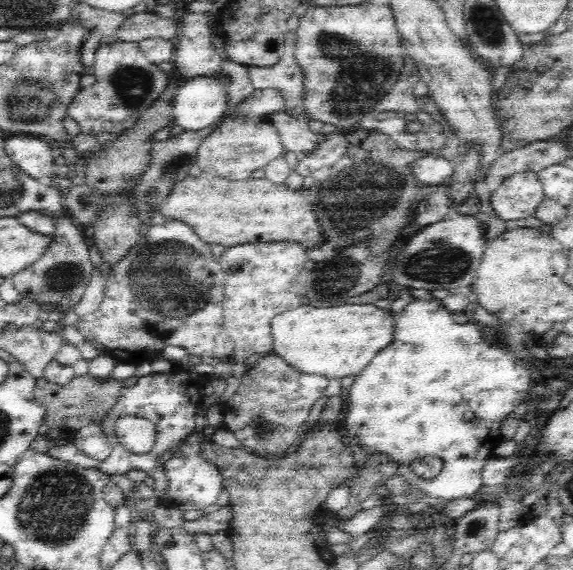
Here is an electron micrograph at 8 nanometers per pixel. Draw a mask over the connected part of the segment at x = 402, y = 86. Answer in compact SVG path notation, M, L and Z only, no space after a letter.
M406 55L404 67L398 81L393 85L393 88L373 107L372 111L366 113L356 127L367 130L377 130L375 123L377 122L376 115L383 111L406 111L406 113L414 113L419 121L425 126L432 123L432 116L418 110L416 106L416 98L414 95L414 86L421 80L418 68L415 66L413 59Z

